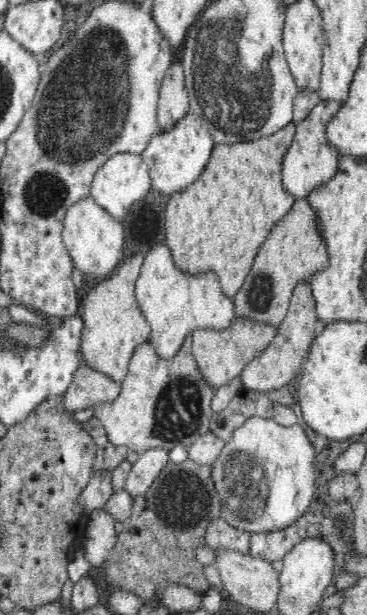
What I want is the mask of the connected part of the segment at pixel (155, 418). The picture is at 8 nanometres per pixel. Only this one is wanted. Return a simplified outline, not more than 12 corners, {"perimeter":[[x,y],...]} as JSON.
{"perimeter":[[191,334],[171,360],[139,344],[93,416],[138,454],[210,431],[215,388]]}

